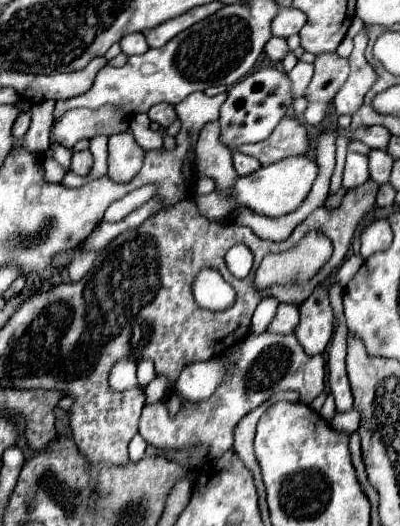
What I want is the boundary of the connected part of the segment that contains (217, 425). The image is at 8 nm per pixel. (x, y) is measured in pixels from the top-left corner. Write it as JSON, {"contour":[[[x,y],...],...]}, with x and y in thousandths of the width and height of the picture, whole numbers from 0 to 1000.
{"contour":[[[620,635],[585,662],[585,696],[570,700],[555,730],[535,749],[500,764],[460,764],[445,787],[425,791],[410,764],[365,768],[350,795],[355,833],[400,856],[460,856],[475,848],[520,848],[525,871],[540,875],[585,844],[585,814],[640,772],[705,741],[745,741],[760,768],[775,768],[810,741],[810,681],[770,677],[735,635]]]}

